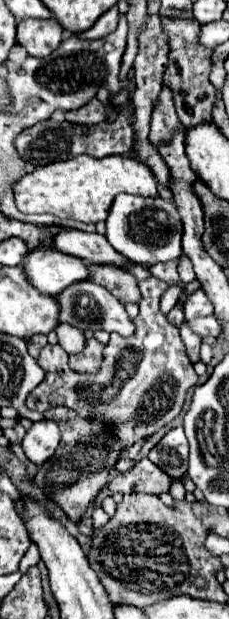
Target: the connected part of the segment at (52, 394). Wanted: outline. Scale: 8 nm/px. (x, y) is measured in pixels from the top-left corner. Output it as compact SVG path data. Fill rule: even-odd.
M156 277L140 281L142 301L132 337L110 335L104 347L104 361L98 373L78 373L68 365L68 353L60 345L46 345L38 357L46 379L28 395L28 409L52 409L64 405L74 409L80 417L100 419L122 445L132 447L148 439L160 427L168 425L182 411L186 391L196 385L198 377L184 351L180 329L174 327L160 311L160 295L168 285ZM88 393L88 395L84 395ZM92 397L92 399L86 399Z

